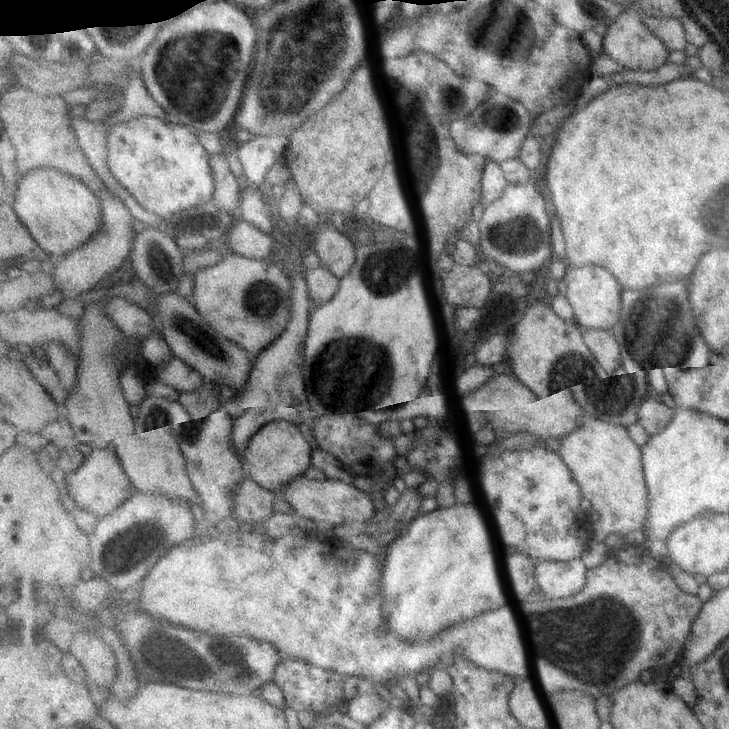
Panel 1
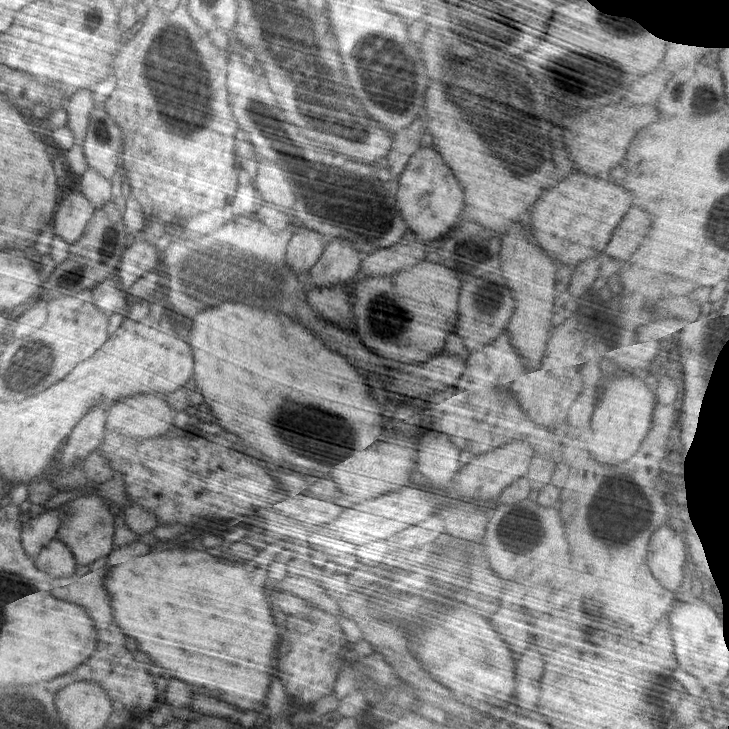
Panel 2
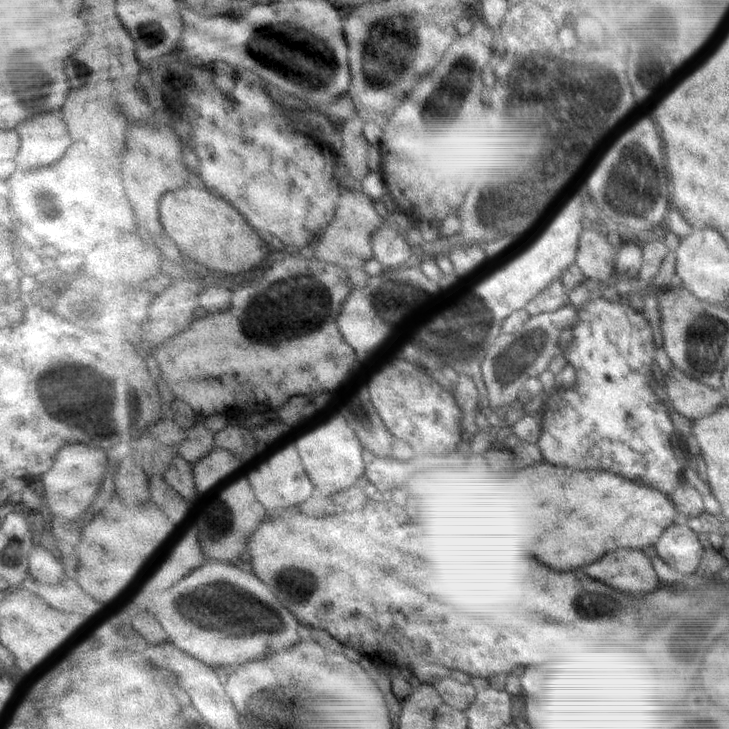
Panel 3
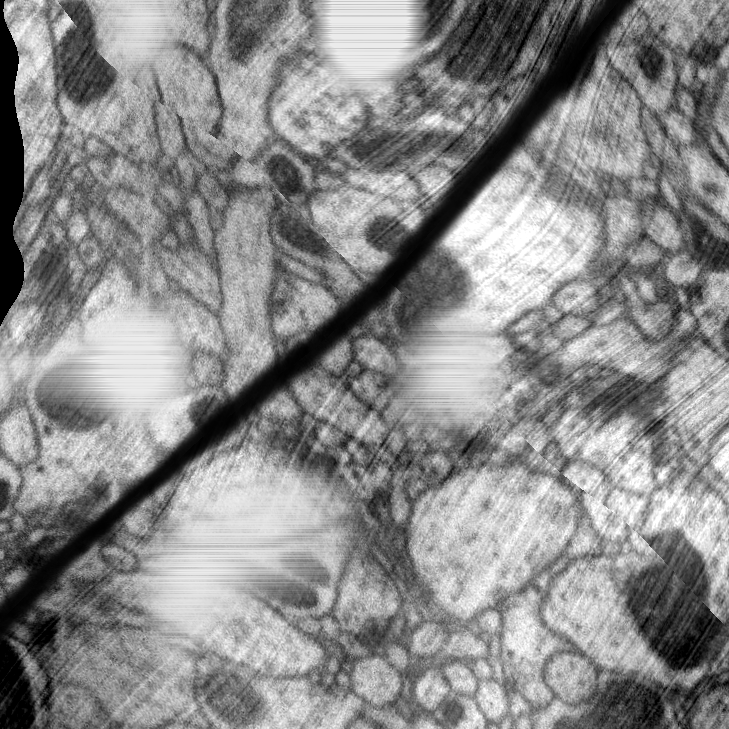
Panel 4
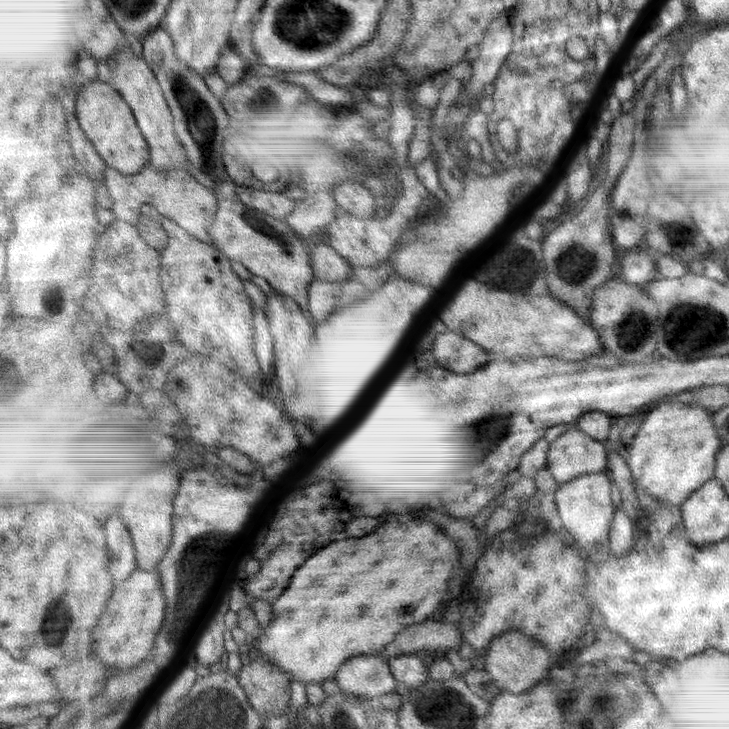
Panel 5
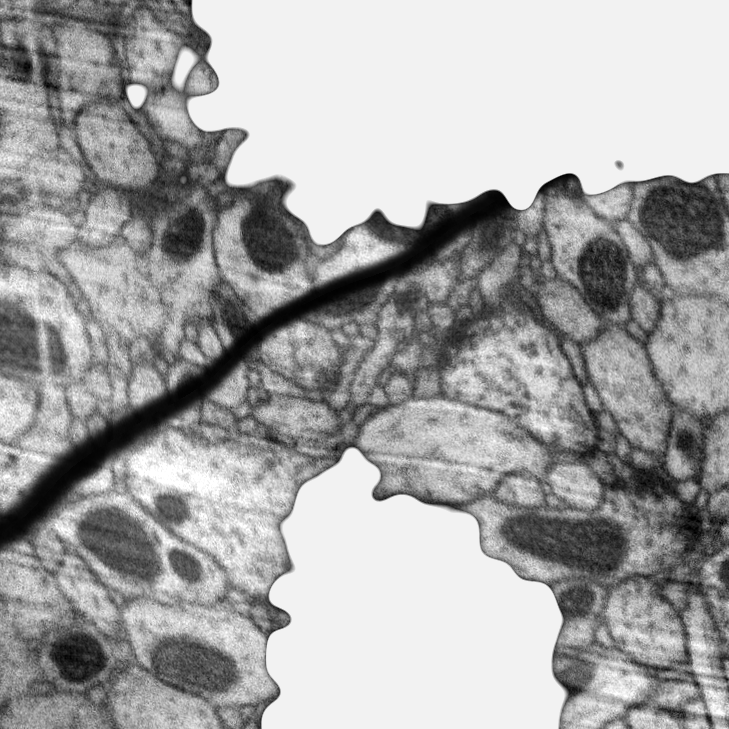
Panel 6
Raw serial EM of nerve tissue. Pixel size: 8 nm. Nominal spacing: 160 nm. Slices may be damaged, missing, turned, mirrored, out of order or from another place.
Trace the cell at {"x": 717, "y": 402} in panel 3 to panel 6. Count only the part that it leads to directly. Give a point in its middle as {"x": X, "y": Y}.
{"x": 562, "y": 303}

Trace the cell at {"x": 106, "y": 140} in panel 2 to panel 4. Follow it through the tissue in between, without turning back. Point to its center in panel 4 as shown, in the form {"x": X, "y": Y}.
{"x": 650, "y": 69}

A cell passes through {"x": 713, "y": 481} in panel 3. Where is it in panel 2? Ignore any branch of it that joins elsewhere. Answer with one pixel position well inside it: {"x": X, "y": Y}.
{"x": 22, "y": 437}

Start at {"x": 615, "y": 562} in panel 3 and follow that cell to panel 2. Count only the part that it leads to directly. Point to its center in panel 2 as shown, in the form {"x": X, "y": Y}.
{"x": 86, "y": 535}

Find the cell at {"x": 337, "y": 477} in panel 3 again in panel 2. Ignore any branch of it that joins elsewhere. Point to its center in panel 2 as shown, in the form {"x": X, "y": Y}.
{"x": 376, "y": 469}

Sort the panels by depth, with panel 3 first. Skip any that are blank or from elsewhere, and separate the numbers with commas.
3, 6, 1, 4, 2, 5

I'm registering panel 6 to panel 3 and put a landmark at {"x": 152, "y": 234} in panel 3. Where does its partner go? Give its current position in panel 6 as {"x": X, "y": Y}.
{"x": 71, "y": 160}

